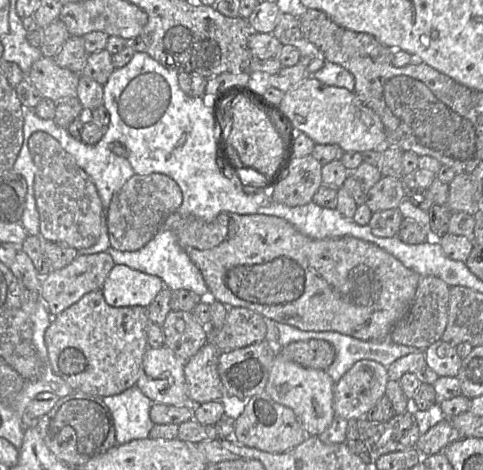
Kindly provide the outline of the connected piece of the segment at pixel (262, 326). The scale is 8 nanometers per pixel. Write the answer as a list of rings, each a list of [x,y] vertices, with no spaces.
[[[230,307],[224,325],[217,330],[209,330],[209,340],[220,352],[249,346],[265,341],[267,326],[265,317],[261,314],[243,307]]]

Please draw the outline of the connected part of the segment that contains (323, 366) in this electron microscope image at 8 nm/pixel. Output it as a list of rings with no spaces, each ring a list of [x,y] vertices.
[[[318,339],[292,342],[280,348],[278,354],[303,368],[324,371],[331,366],[336,357],[333,345]]]

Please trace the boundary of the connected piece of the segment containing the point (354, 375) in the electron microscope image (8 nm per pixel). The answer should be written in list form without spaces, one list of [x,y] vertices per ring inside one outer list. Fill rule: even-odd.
[[[373,360],[355,363],[334,385],[335,417],[345,420],[363,417],[385,395],[387,368]]]

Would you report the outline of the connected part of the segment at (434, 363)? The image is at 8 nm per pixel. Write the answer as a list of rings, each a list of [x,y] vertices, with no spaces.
[[[441,340],[423,350],[427,365],[439,376],[456,377],[462,364],[455,346]]]

